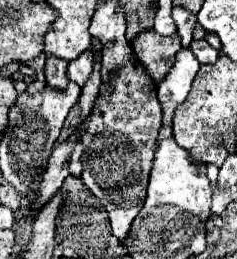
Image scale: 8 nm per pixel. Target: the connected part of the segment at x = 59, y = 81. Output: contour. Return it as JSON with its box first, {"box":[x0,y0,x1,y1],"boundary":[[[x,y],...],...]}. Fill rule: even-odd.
{"box":[46,56,68,90],"boundary":[[[48,56],[48,60],[46,60],[46,82],[48,82],[48,86],[58,88],[58,90],[64,90],[66,88],[66,84],[68,84],[66,66],[68,64],[64,60],[54,58],[54,56]]]}

